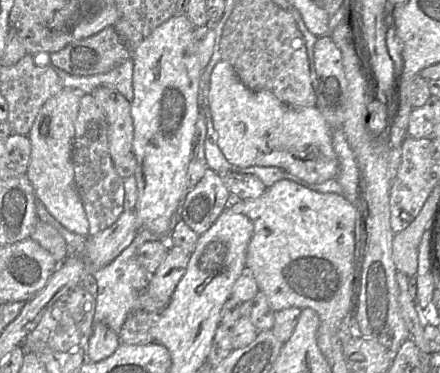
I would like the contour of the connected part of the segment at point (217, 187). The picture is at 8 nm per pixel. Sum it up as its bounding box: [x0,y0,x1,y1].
[180,167,231,236]

